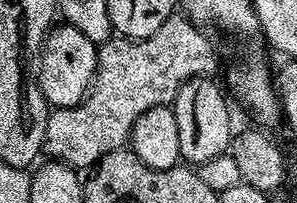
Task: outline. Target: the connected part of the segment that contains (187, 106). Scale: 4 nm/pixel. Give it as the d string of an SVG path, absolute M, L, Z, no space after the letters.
M195 76L178 90L176 99L171 105L174 118L178 122L178 146L181 161L192 166L199 166L218 158L229 151L234 139L232 116L228 113L228 104L215 84L215 79L207 76Z

